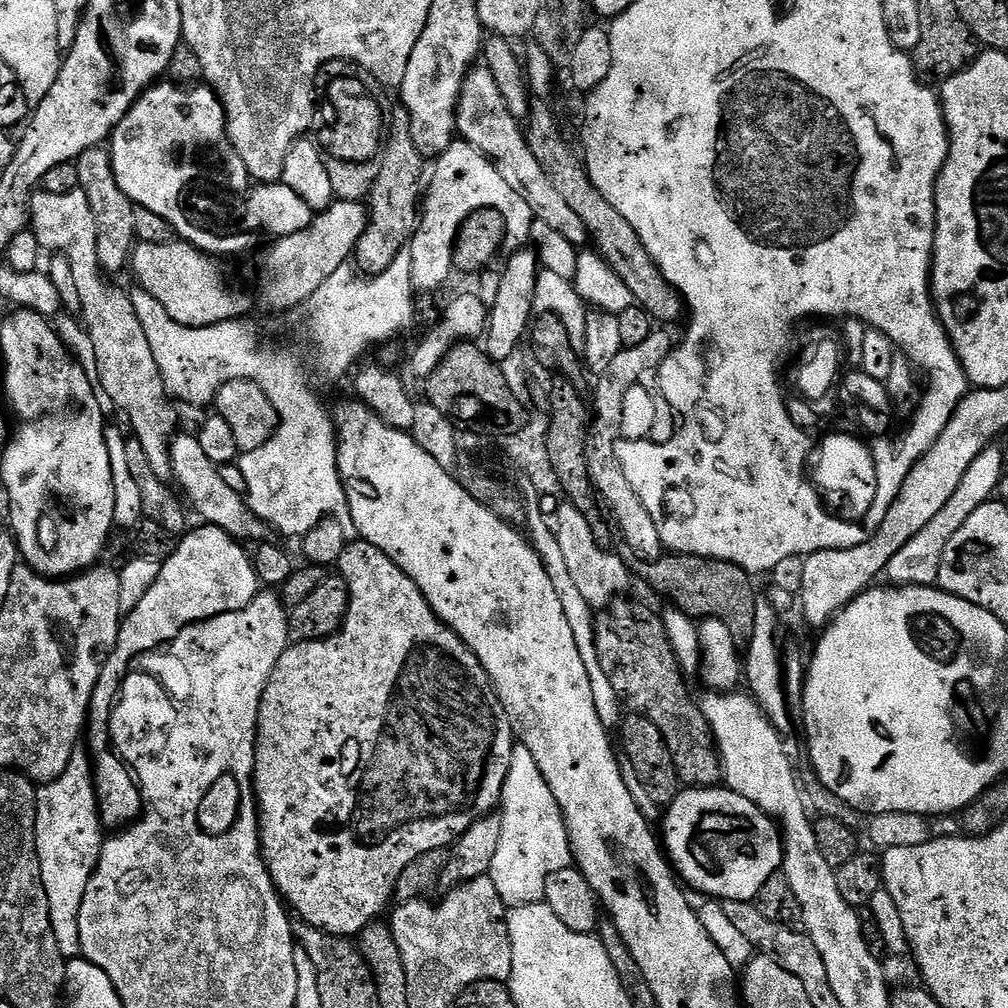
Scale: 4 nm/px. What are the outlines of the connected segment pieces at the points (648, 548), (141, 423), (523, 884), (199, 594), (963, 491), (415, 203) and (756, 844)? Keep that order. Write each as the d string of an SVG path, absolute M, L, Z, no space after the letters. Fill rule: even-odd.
M653 330L650 338L646 342L638 342L638 346L633 348L623 347L614 358L609 369L595 381L594 396L596 394L596 408L594 404L594 431L589 433L587 444L587 468L590 470L591 482L603 501L610 505L615 519L621 526L622 536L626 542L635 550L635 554L645 562L652 562L660 559L663 555L664 547L658 534L654 520L649 511L642 506L627 490L628 483L624 475L621 463L618 462L615 441L615 433L611 432L614 426L620 422L620 407L622 406L623 396L635 384L641 383L643 372L659 369L660 364L672 353L674 340L668 332ZM597 420L597 424L596 424ZM621 488L621 491L618 490Z
M45 190L33 192L30 231L37 236L44 250L52 254L64 253L71 260L74 276L70 284L76 287L76 296L84 311L82 323L94 342L99 391L109 395L115 411L121 412L132 423L136 431L133 432L134 439L142 442L142 450L146 450L146 458L150 458L154 474L171 481L170 446L178 432L173 401L164 388L156 361L157 354L150 350L150 337L146 330L142 330L142 322L138 320L131 295L104 281L106 273L100 267L94 210L90 208L86 194L79 190L68 194L54 194Z
M517 743L512 749L512 757L510 758L510 766L512 767L508 772L508 783L504 785L504 795L502 797L502 811L499 813L502 824L502 836L498 845L498 850L495 851L494 860L490 875L494 886L498 890L498 894L502 898L502 902L509 909L521 908L527 904L539 904L544 899L546 894L546 878L550 878L550 874L554 874L558 870L569 867L573 863L572 847L568 844L568 828L564 824L564 815L560 812L558 802L554 798L554 794L550 794L550 786L546 786L546 778L542 778L542 770L538 770L537 763L534 762L534 758L530 754L530 750L526 750L526 746L522 743Z
M207 523L201 527L196 529L193 527L187 534L179 537L174 552L161 563L161 573L158 574L157 581L150 586L150 590L142 598L142 602L138 602L138 606L131 608L127 615L121 619L118 642L111 654L108 655L107 662L102 666L102 674L98 678L98 682L94 686L94 694L90 698L86 721L86 744L88 740L89 746L87 745L87 747L90 749L96 777L96 800L100 804L100 819L108 826L111 824L127 826L133 823L141 815L144 807L144 799L140 797L140 786L136 782L136 777L114 751L108 735L112 711L120 700L124 680L129 674L128 664L132 658L132 652L140 652L140 648L152 648L152 644L156 644L156 640L164 640L164 636L172 636L172 632L176 632L176 628L184 628L184 624L188 624L188 620L200 620L200 616L212 616L212 612L224 612L224 608L242 610L258 591L256 571L252 565L253 557L244 549L247 547L228 534L226 530Z
M989 446L982 454L978 454L978 458L970 462L970 470L966 470L962 482L958 482L958 490L954 490L950 502L946 502L946 506L942 506L942 510L938 510L938 514L934 514L934 518L930 518L930 522L926 522L926 526L922 526L922 530L918 530L918 534L910 538L910 542L906 542L906 546L902 546L902 550L898 550L894 558L890 558L890 562L883 570L886 580L888 576L887 583L892 586L935 585L940 579L940 559L946 550L946 542L950 542L954 530L958 530L958 526L962 526L962 522L966 522L966 518L970 518L970 514L974 514L978 506L987 504L993 499L1005 475L1003 472L1004 456L996 446Z
M396 106L393 112L391 109L390 135L382 149L380 162L380 173L372 184L372 197L366 200L370 209L368 225L362 238L356 243L354 253L355 267L369 277L382 274L399 252L409 247L412 233L418 225L422 185L426 180L426 158L420 153L418 146L414 146L414 138L410 134L410 114L402 106Z
M688 786L677 791L663 813L663 824L662 844L679 879L689 889L705 892L708 898L755 901L758 890L766 886L766 878L777 875L784 863L784 842L775 819L754 806L750 798L742 798L742 794L732 792L726 786Z

